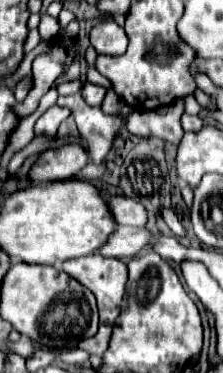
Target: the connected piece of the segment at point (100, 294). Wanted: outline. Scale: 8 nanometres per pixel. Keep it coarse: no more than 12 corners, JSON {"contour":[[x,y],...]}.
{"contour":[[99,253],[63,263],[97,297],[99,331],[79,343],[103,355],[121,311],[127,265]]}

